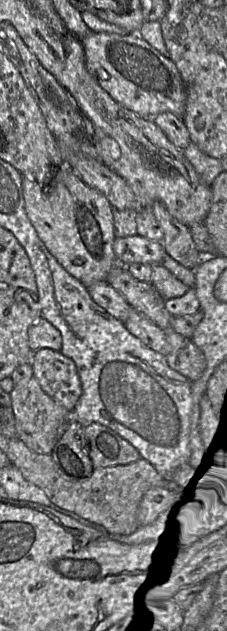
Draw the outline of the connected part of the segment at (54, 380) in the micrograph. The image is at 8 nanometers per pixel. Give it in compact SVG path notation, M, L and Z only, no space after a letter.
M39 349L31 357L33 377L42 390L71 413L77 404L82 386L72 359L60 351Z

